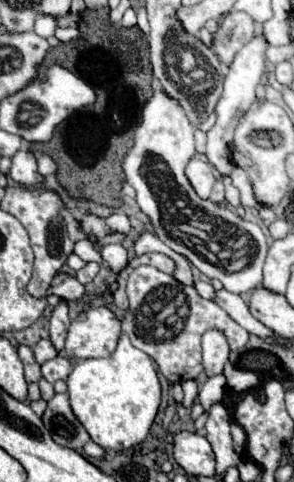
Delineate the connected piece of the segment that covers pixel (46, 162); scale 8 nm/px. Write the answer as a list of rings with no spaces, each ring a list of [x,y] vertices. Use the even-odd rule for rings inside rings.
[[[42,154],[40,158],[38,158],[38,172],[42,174],[42,176],[48,176],[48,174],[54,174],[56,172],[56,162],[50,158],[50,156],[46,156],[46,154]]]

